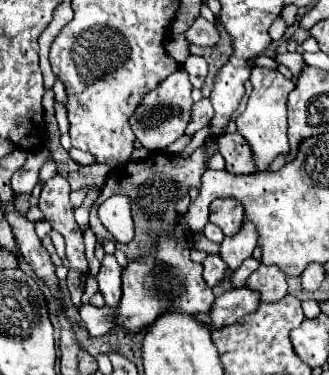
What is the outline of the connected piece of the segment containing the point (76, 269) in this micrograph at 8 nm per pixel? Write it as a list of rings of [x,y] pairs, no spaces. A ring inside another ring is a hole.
[[[55,174],[51,180],[45,182],[41,196],[39,196],[39,210],[43,212],[45,220],[51,224],[53,230],[57,230],[63,238],[65,238],[65,246],[67,246],[67,258],[69,258],[69,276],[67,276],[67,286],[73,298],[75,306],[81,306],[81,296],[83,296],[83,286],[85,286],[85,272],[87,272],[87,260],[85,260],[85,246],[83,246],[83,234],[75,222],[73,216],[73,204],[69,202],[69,184],[63,176]]]

